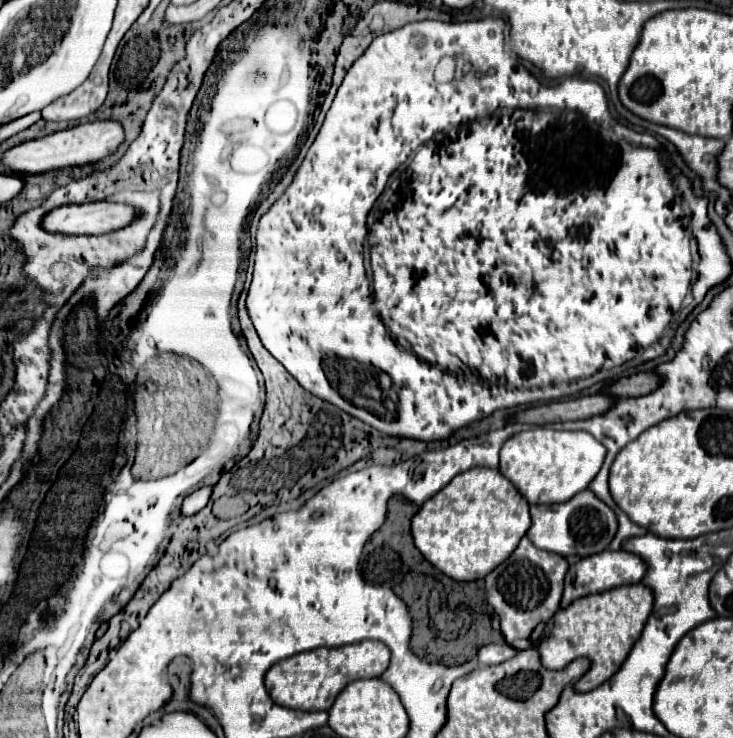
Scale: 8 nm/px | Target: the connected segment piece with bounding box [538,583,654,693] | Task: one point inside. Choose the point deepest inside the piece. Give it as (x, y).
(603, 627)

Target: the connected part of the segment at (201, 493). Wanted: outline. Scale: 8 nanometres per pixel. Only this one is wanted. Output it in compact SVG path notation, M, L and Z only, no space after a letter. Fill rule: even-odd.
M200 487L200 489L196 489L192 495L188 495L188 497L182 501L180 513L182 513L184 517L198 513L198 511L208 503L210 493L212 493L212 487Z

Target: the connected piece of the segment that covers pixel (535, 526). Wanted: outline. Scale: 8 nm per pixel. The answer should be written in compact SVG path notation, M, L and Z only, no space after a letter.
M590 489L580 491L566 503L558 503L554 507L546 505L530 505L530 515L532 515L532 525L526 533L526 537L544 551L554 551L562 557L570 555L594 555L604 549L608 549L610 541L614 539L614 533L618 529L618 521L614 511L602 503Z

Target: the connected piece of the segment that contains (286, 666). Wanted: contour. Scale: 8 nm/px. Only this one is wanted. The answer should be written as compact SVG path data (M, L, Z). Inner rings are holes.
M360 641L352 645L342 645L334 649L312 649L306 653L296 653L280 663L274 663L266 677L266 689L270 697L288 709L301 711L328 711L336 695L356 679L380 677L390 663L390 651L380 641Z

